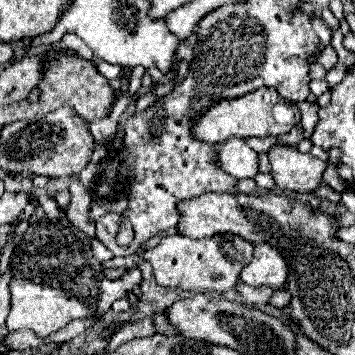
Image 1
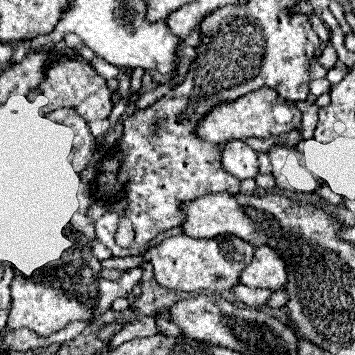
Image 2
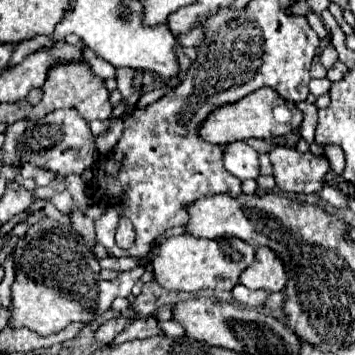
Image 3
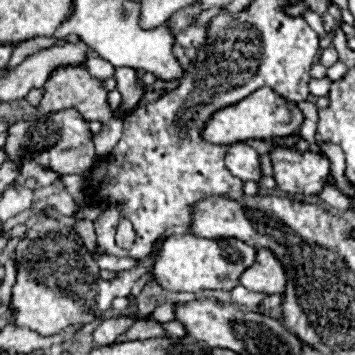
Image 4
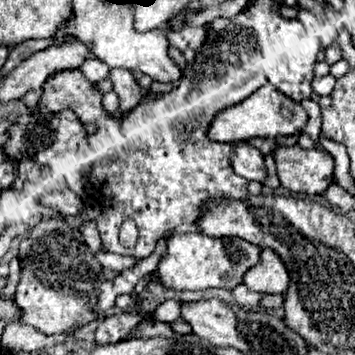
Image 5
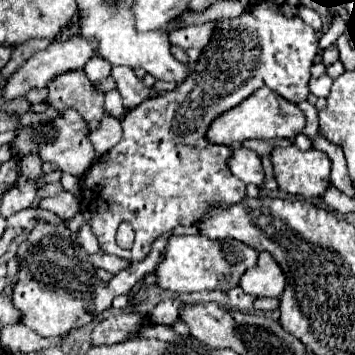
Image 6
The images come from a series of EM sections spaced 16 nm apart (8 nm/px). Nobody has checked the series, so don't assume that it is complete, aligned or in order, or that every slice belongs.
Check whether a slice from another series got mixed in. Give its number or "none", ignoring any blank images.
none

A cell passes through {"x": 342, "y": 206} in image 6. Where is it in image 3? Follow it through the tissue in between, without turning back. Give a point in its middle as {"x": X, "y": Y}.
{"x": 332, "y": 195}

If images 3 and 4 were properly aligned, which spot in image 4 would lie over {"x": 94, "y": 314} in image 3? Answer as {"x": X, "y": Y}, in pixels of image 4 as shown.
{"x": 94, "y": 314}

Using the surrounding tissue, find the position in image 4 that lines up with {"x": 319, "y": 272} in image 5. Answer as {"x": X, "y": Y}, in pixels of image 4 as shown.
{"x": 316, "y": 274}

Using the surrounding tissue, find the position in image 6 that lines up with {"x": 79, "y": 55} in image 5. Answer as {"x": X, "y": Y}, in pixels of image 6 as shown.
{"x": 82, "y": 53}

